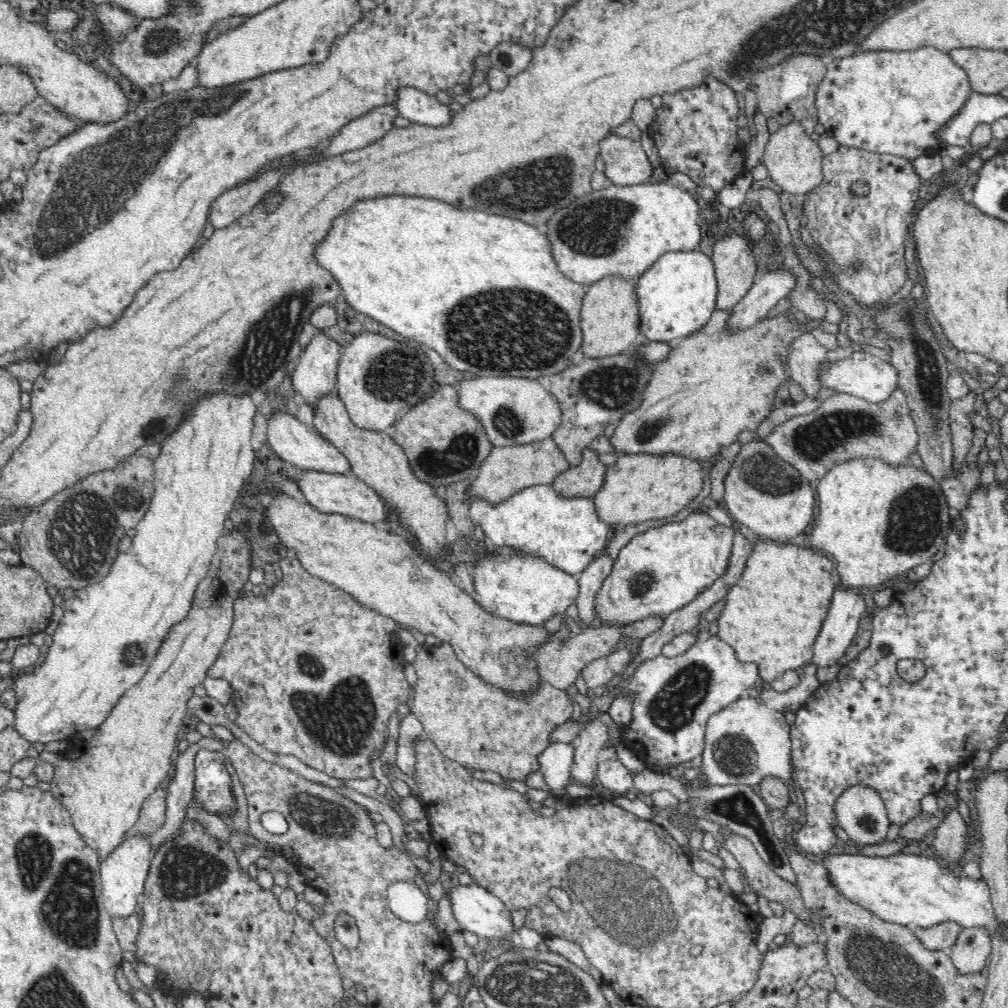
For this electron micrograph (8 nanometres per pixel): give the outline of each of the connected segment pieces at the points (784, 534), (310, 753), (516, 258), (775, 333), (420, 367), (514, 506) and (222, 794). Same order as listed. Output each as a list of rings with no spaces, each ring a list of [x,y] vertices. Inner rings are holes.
[[[756,439],[744,444],[732,461],[732,468],[724,480],[724,502],[730,522],[740,522],[764,540],[784,544],[803,541],[803,532],[814,520],[816,498],[807,479],[800,472],[776,456],[765,440]]]
[[[292,555],[291,558],[284,558],[278,562],[282,570],[283,577],[278,580],[273,587],[270,587],[262,595],[254,595],[248,591],[242,597],[238,597],[233,602],[233,624],[228,638],[218,654],[214,664],[208,668],[207,676],[212,678],[223,678],[230,684],[234,693],[233,703],[237,706],[238,716],[235,725],[248,734],[254,742],[262,744],[264,748],[274,752],[274,754],[292,754],[298,760],[316,768],[320,772],[333,776],[334,778],[354,780],[367,780],[372,777],[370,768],[370,757],[373,752],[382,750],[388,738],[388,720],[394,718],[394,712],[403,702],[410,702],[412,697],[411,685],[406,680],[403,671],[404,653],[402,641],[397,636],[397,622],[376,610],[360,605],[354,597],[344,592],[340,587],[312,576]],[[308,710],[320,710],[320,714],[308,714]]]
[[[390,195],[360,199],[347,211],[332,221],[332,226],[323,241],[315,248],[318,264],[325,268],[338,281],[346,302],[360,314],[370,316],[382,326],[394,330],[396,334],[416,340],[432,350],[436,350],[444,362],[456,370],[466,370],[478,376],[514,376],[518,378],[550,378],[561,373],[578,357],[583,334],[580,313],[586,286],[578,284],[563,275],[554,260],[548,237],[544,229],[526,224],[517,218],[496,214],[487,214],[482,210],[460,210],[446,202],[430,198],[408,198],[408,196]]]
[[[789,307],[786,315],[780,315],[770,319],[766,316],[760,318],[754,326],[750,326],[748,330],[742,330],[742,332],[733,332],[727,328],[727,320],[731,315],[731,310],[718,310],[715,308],[710,320],[698,331],[690,334],[688,337],[682,339],[678,338],[674,341],[668,342],[668,345],[672,347],[670,354],[666,360],[662,360],[660,364],[656,364],[653,370],[653,375],[649,378],[646,383],[645,389],[643,390],[642,403],[636,407],[636,411],[626,414],[625,418],[622,418],[616,423],[616,431],[612,438],[609,439],[610,444],[614,446],[614,452],[619,455],[624,454],[681,454],[694,460],[705,460],[718,453],[722,448],[726,448],[737,442],[738,436],[744,431],[756,431],[758,425],[760,425],[768,416],[771,411],[774,411],[776,398],[776,390],[782,384],[784,384],[786,378],[789,378],[789,367],[788,358],[791,344],[800,336],[804,336],[808,333],[812,333],[812,330],[806,332],[806,327],[799,328],[798,323],[789,317],[789,311],[792,312],[792,308]]]
[[[364,333],[343,350],[337,368],[336,393],[356,427],[388,432],[412,407],[430,397],[434,370],[424,354],[426,348],[418,346],[414,350],[408,342],[410,340],[398,342],[382,334]]]
[[[537,485],[519,490],[496,506],[483,498],[472,498],[470,518],[483,532],[486,544],[494,551],[512,549],[538,555],[550,566],[577,576],[606,548],[610,524],[598,518],[592,496],[564,498],[552,485]]]
[[[200,748],[194,758],[194,794],[192,801],[213,815],[230,816],[236,810],[232,778],[224,765],[225,754]]]

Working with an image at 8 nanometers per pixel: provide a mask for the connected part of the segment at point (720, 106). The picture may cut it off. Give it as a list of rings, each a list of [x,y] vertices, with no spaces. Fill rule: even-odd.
[[[708,77],[696,88],[678,90],[672,94],[662,96],[662,105],[655,110],[656,118],[652,124],[651,132],[654,135],[654,143],[658,148],[663,166],[669,171],[686,174],[694,184],[700,188],[712,188],[715,194],[726,184],[732,184],[737,178],[743,176],[747,170],[745,164],[745,146],[738,137],[738,100],[736,93],[723,82]]]

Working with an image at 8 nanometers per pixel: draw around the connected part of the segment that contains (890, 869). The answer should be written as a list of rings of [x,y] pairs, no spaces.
[[[901,852],[886,857],[845,853],[824,854],[822,857],[820,864],[828,871],[828,877],[839,894],[881,920],[910,929],[931,928],[952,921],[962,929],[986,929],[990,937],[1001,930],[984,880],[960,878],[955,869],[946,867],[934,857]]]

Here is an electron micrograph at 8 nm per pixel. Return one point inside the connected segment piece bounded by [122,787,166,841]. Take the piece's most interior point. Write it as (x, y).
(153, 811)

